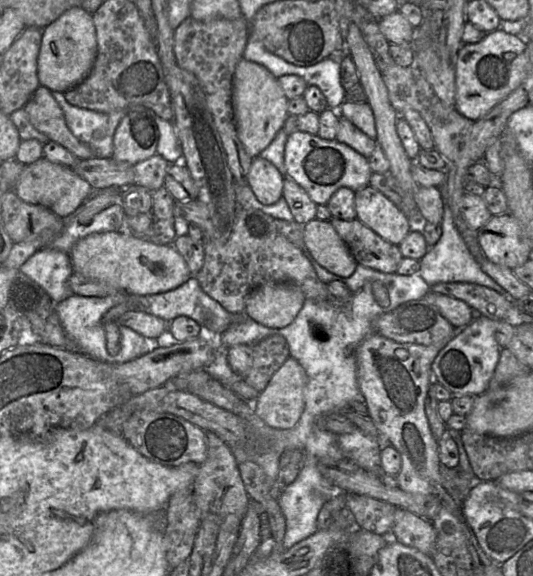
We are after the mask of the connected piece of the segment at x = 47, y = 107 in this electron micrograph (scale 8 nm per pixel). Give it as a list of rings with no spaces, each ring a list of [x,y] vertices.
[[[40,85],[31,99],[23,107],[31,124],[41,133],[45,134],[50,141],[59,143],[79,159],[96,158],[91,148],[78,140],[66,125],[64,114],[52,96],[51,90]]]

